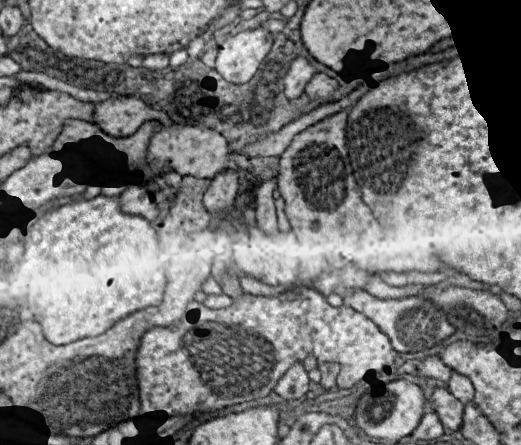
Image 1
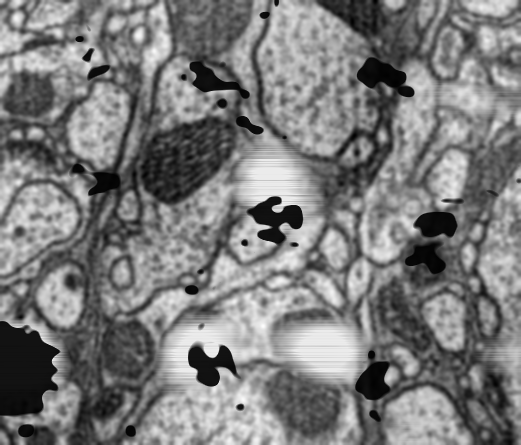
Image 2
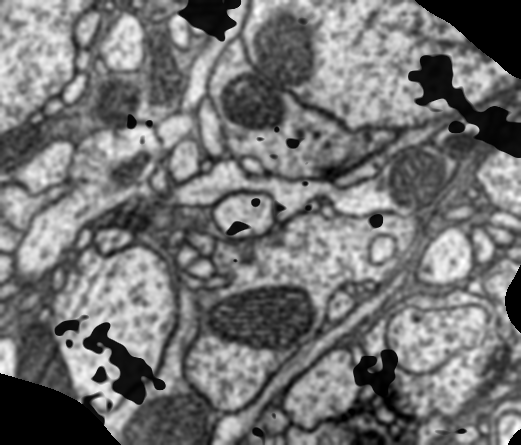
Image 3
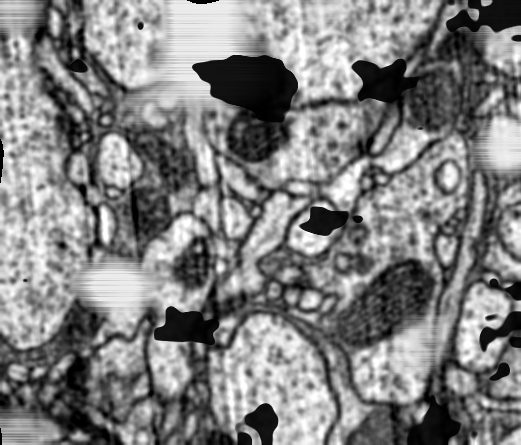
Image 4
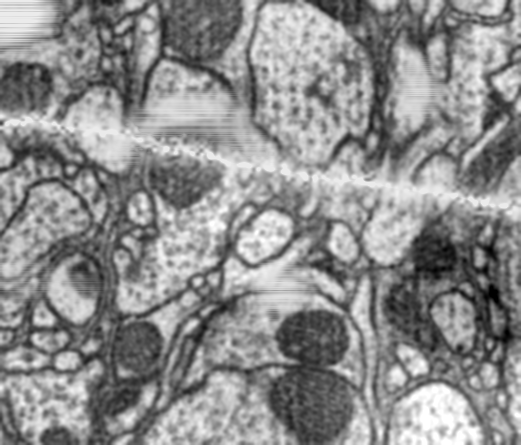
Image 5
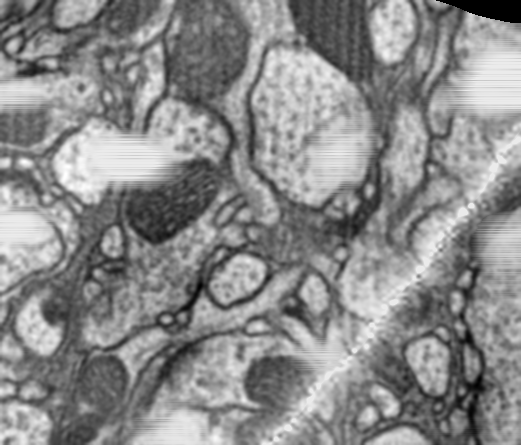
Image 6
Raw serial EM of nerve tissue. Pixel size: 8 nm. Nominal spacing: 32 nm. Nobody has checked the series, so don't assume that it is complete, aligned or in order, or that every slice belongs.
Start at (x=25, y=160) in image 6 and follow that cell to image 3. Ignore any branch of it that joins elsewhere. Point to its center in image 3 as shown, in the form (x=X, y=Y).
(x=387, y=415)

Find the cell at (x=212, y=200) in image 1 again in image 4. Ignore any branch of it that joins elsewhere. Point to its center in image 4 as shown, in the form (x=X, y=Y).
(x=235, y=222)

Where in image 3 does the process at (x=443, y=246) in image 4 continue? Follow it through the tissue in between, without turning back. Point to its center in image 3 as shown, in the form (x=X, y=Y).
(x=342, y=302)

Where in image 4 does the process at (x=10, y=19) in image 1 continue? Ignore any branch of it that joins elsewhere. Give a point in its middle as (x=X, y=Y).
(x=17, y=371)

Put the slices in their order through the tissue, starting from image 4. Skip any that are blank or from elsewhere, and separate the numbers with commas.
4, 3, 2, 6, 5, 1

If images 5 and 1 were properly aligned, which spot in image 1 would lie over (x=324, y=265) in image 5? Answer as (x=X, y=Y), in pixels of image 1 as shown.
(x=250, y=197)

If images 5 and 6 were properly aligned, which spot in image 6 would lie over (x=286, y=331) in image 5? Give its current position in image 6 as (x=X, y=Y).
(x=252, y=375)

